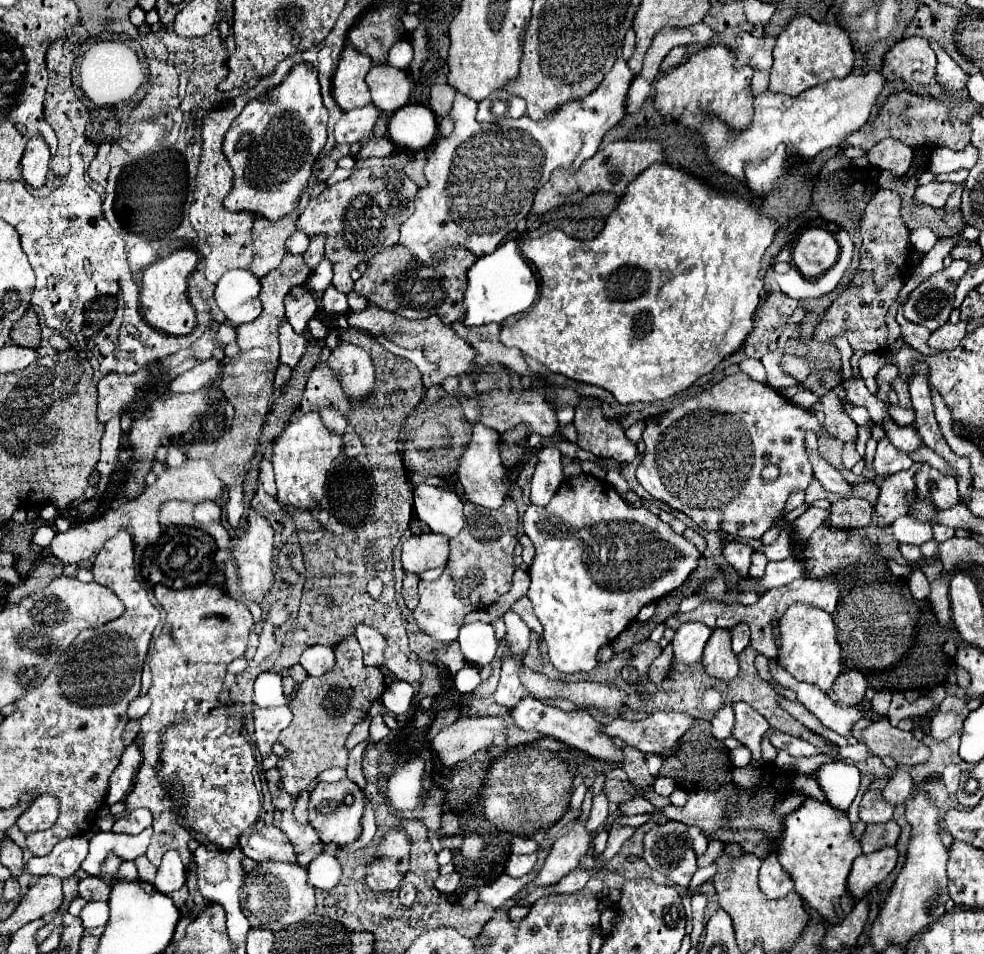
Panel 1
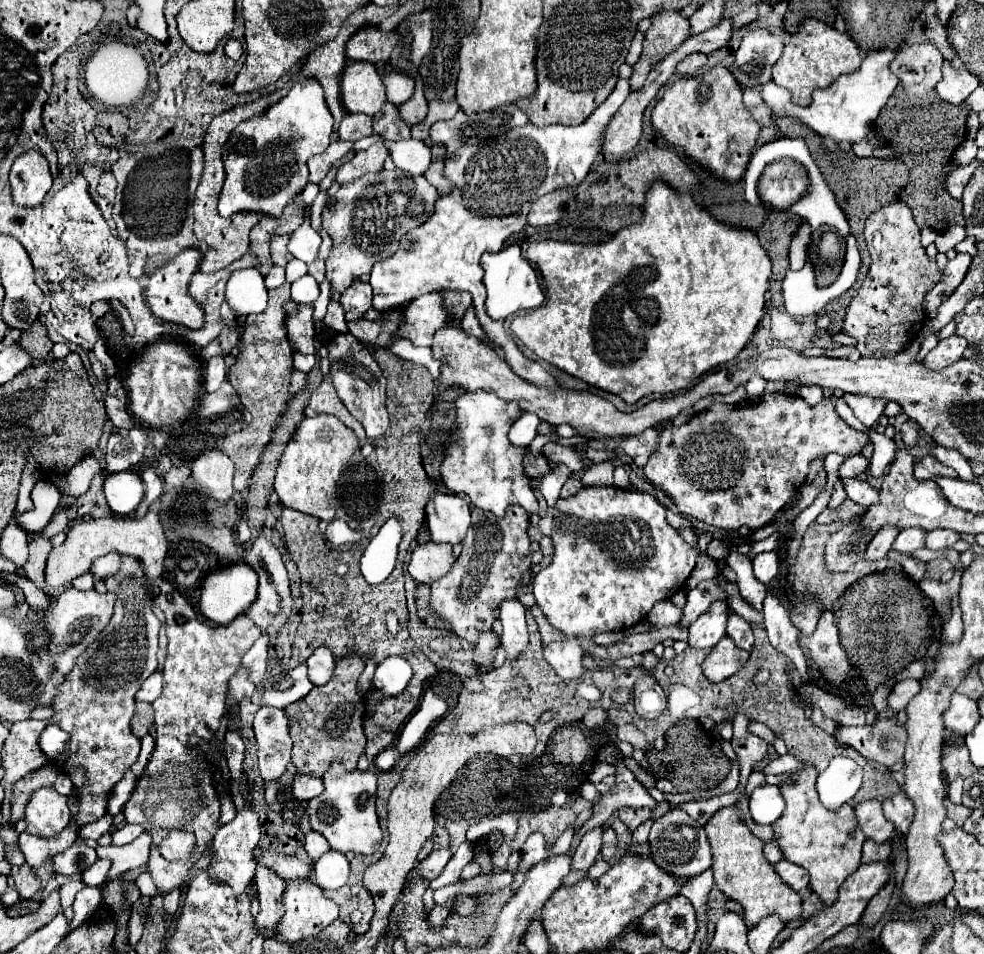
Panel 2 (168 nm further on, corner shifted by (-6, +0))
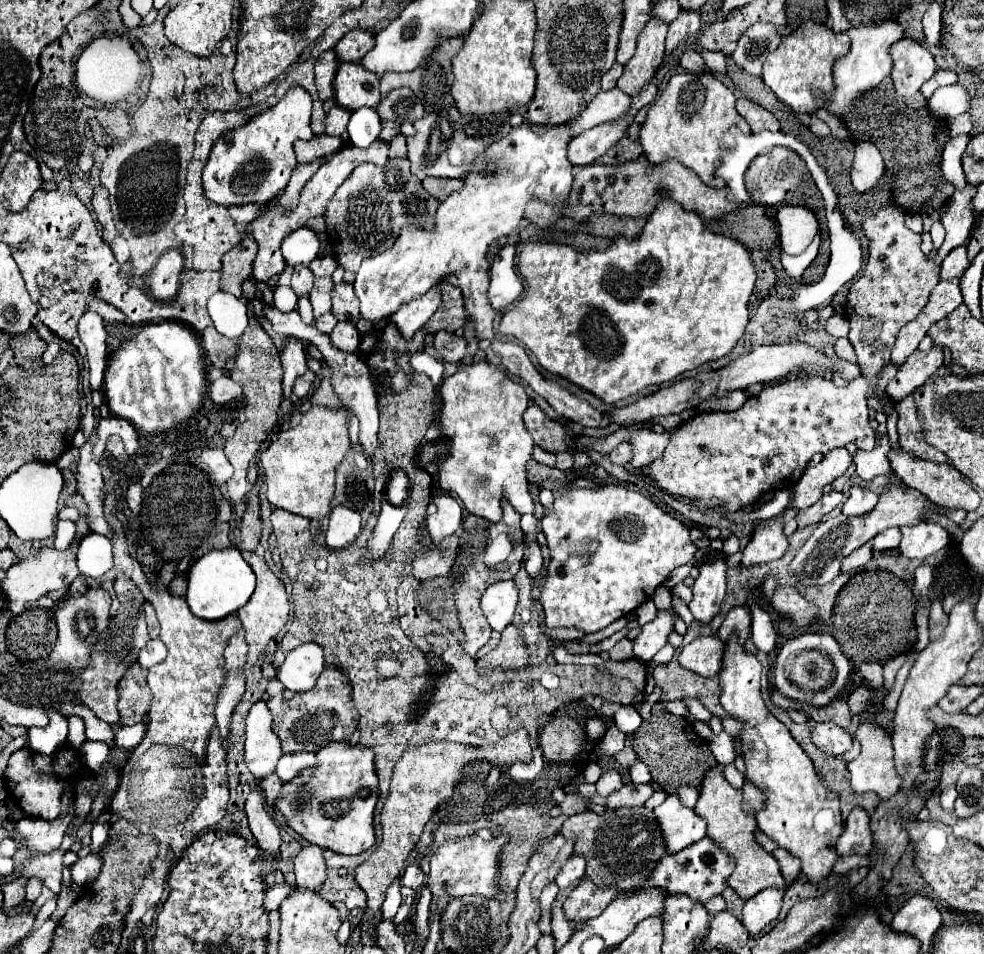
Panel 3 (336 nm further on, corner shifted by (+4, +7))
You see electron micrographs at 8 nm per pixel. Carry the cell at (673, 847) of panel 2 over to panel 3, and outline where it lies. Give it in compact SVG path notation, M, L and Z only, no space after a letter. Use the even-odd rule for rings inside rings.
M670 794L658 808L654 808L654 814L668 854L676 854L706 836L706 822L698 818L694 810L682 806L676 794Z

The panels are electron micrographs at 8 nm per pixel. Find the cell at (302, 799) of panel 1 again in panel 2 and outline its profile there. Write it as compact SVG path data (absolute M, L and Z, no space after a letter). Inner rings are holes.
M314 831L306 833L306 853L312 859L312 863L316 863L326 851L330 851L330 845L322 835L318 835Z

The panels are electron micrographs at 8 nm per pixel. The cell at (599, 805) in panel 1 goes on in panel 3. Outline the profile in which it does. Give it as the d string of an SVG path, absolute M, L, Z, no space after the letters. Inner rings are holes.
M572 854L572 856L564 862L564 866L562 866L562 870L558 872L558 876L556 876L554 882L558 884L558 888L566 888L566 886L570 886L574 880L584 878L584 868L586 868L584 856Z

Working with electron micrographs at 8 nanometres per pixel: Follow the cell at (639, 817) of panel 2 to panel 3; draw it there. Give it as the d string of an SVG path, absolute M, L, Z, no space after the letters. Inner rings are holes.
M626 784L618 792L612 792L606 798L606 808L630 808L630 806L642 806L650 796L652 796L652 786L650 784Z

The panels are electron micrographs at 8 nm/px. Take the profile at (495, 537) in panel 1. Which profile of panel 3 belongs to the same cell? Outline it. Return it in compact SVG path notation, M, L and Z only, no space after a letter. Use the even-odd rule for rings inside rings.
M504 502L502 506L502 520L498 524L488 522L486 518L480 518L476 514L466 514L462 522L462 536L458 544L458 556L450 570L450 582L452 582L452 594L458 610L458 620L464 630L464 652L470 656L476 656L476 652L488 642L492 628L488 626L488 620L484 618L480 610L480 598L484 590L492 582L502 582L514 578L514 574L520 568L522 562L522 550L524 550L524 532L520 528L520 514Z

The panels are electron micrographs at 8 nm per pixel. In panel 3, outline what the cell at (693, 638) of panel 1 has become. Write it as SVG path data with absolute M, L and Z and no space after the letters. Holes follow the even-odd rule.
M716 558L710 564L702 564L700 576L692 586L694 598L688 604L696 622L700 624L712 622L712 618L720 612L724 590L726 590L726 562L722 558Z

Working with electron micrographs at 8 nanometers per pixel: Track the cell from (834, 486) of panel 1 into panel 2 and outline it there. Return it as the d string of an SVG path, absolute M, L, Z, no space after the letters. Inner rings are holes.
M844 479L844 487L846 487L846 493L848 493L848 499L852 499L854 503L858 503L864 509L878 503L878 491L866 481Z

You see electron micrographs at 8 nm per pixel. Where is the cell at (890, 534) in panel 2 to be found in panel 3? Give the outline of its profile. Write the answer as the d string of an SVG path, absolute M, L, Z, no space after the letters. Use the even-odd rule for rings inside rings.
M866 542L864 546L860 546L860 548L854 550L850 556L844 558L844 562L842 562L842 572L848 572L848 570L856 572L856 570L864 568L864 564L872 558L872 554L874 554L872 542Z

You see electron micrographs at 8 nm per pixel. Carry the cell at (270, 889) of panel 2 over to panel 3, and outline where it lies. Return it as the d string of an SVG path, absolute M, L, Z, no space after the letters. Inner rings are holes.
M256 792L250 794L250 798L246 800L246 814L248 814L250 830L260 848L260 856L268 856L268 860L274 858L282 844L280 828L274 824L274 820L266 812L266 806L264 806L264 800L260 794L256 794Z

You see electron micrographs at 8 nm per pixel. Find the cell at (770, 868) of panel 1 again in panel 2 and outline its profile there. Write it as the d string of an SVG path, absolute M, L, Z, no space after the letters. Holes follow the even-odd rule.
M782 859L782 861L778 861L778 863L774 865L774 869L776 869L776 873L778 873L792 889L800 891L800 889L808 887L808 873L806 873L806 869L802 869L800 865Z

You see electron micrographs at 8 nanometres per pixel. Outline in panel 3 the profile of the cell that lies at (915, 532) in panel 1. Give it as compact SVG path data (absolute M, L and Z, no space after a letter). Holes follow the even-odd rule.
M888 528L880 536L876 536L872 542L874 542L874 550L894 550L898 548L900 540L902 540L900 528Z

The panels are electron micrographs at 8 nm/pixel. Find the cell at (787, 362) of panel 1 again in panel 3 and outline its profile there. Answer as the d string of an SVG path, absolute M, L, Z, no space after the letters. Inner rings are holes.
M838 338L838 340L836 340L836 344L834 344L834 350L838 356L844 358L846 361L857 363L857 356L848 338Z

